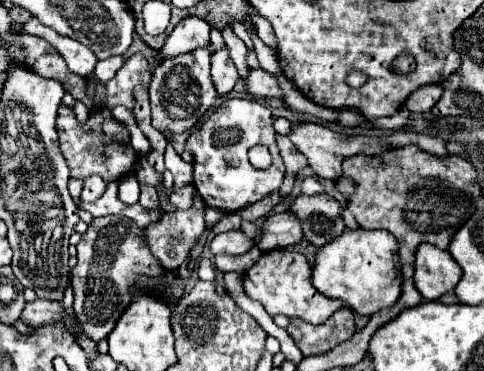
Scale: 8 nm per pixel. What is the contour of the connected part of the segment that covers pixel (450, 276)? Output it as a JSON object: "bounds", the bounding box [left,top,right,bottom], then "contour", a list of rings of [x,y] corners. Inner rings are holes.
{"bounds":[413,243,461,301],"contour":[[[431,243],[419,245],[417,255],[415,255],[415,275],[413,275],[413,281],[415,281],[417,291],[427,301],[437,301],[441,295],[453,291],[455,285],[459,283],[459,279],[461,279],[461,267],[453,261],[453,257],[451,257],[449,251],[439,249],[439,247],[431,245]]]}

